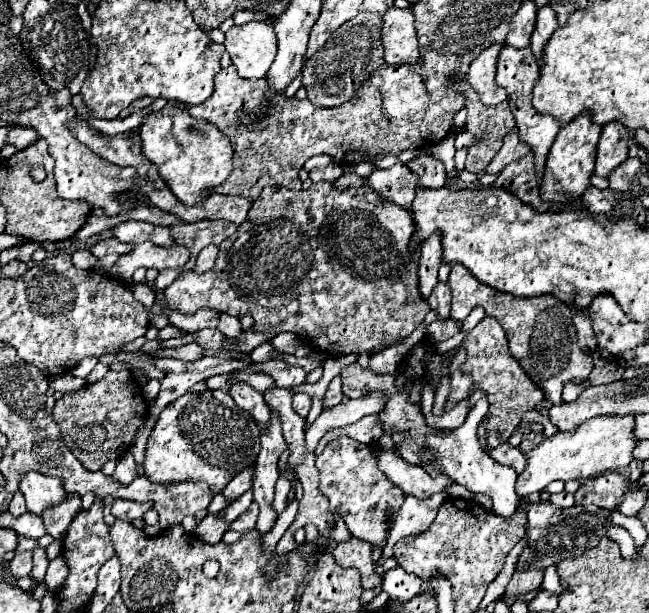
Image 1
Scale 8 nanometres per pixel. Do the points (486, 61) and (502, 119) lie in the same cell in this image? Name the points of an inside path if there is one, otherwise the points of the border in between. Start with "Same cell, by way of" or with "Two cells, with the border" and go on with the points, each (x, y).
Two cells, with the border (465, 75), (470, 85), (478, 92), (484, 105), (499, 105), (507, 100)

